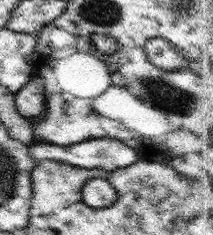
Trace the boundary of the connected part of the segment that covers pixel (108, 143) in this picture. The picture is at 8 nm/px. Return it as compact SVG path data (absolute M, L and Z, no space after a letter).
M100 137L84 140L68 146L52 143L32 142L31 157L33 161L57 160L72 166L79 166L97 172L112 172L126 168L139 159L139 153L121 140L112 137Z

